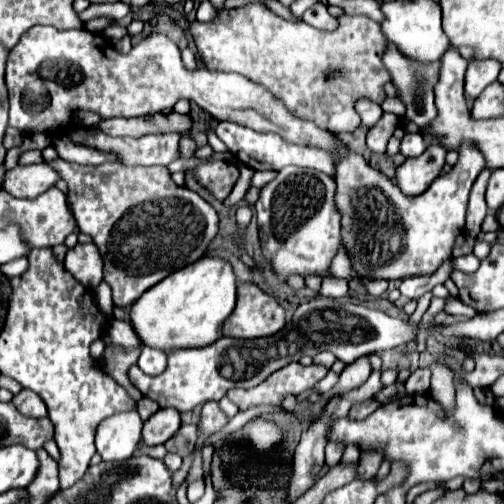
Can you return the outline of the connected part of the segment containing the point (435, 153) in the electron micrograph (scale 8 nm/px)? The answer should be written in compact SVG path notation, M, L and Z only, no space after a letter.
M432 144L418 158L408 158L396 168L396 184L406 196L422 194L442 172L446 152L440 144Z

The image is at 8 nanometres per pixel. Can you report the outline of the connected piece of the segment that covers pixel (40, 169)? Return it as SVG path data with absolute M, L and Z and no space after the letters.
M40 162L30 166L16 166L14 170L6 172L2 188L16 198L36 198L48 188L56 186L58 180L60 174L46 162Z

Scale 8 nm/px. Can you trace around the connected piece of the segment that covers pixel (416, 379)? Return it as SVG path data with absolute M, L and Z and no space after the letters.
M418 368L416 372L412 372L412 376L406 380L404 386L406 386L406 392L414 392L414 394L426 392L430 386L430 370Z

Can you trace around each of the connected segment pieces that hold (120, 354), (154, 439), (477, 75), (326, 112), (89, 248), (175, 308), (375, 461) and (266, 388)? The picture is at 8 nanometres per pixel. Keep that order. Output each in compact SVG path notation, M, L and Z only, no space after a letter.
M106 348L104 350L104 372L112 374L112 378L122 384L130 396L134 396L134 400L140 400L142 394L132 386L132 382L128 380L128 368L138 360L140 356L140 348L138 350L118 350L118 348Z
M160 408L156 414L152 414L142 428L142 440L146 444L164 444L168 438L172 438L180 428L180 412L176 408Z
M496 60L470 62L466 70L466 96L478 98L488 84L496 82L498 72L500 72L500 64Z
M248 4L248 6L236 8L236 10L218 10L216 16L214 16L214 20L210 20L210 22L198 22L198 20L194 20L194 22L190 24L190 32L192 32L192 36L194 36L196 48L198 48L198 52L200 52L200 56L202 56L202 60L204 60L204 64L208 66L208 69L224 72L234 71L238 72L238 74L242 74L242 76L246 76L248 80L252 80L252 82L256 82L256 84L268 88L268 90L272 92L272 96L276 96L278 100L284 102L284 106L288 108L288 112L292 112L294 116L300 116L300 118L304 118L304 120L312 120L318 128L324 128L324 130L328 130L328 132L332 132L332 134L354 132L354 130L360 126L360 116L358 116L358 112L356 112L356 108L354 108L356 100L368 98L368 100L372 100L372 102L376 102L376 104L382 104L384 98L386 98L384 84L386 84L386 82L392 82L390 72L388 72L388 68L384 66L384 62L382 62L382 56L384 56L384 52L386 52L386 38L384 38L382 32L380 32L380 24L374 22L374 20L370 20L368 16L348 16L348 14L342 14L342 16L338 16L338 28L332 30L332 32L328 32L328 30L316 30L316 28L312 28L312 26L306 24L306 22L284 20L284 18L280 18L278 14L274 14L272 10L268 10L264 4Z
M92 242L70 248L64 266L76 280L80 280L80 284L84 284L84 288L94 290L102 282L102 258Z
M202 256L194 264L188 264L172 276L166 276L160 284L152 286L136 304L132 304L130 318L134 332L142 344L176 350L176 348L200 348L216 342L222 336L222 324L236 306L236 274L228 260Z
M364 454L362 460L358 462L358 470L356 470L356 480L370 480L374 478L376 470L380 468L380 454Z
M292 362L284 366L282 370L276 370L274 374L264 380L264 384L258 384L256 388L234 388L226 396L240 408L246 410L256 404L274 404L280 406L282 396L294 394L298 396L300 392L306 392L312 388L318 380L326 376L326 366L322 364L312 364L312 366L302 366L298 362Z

